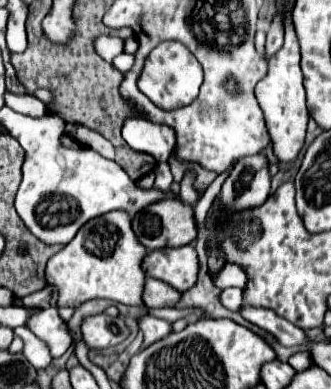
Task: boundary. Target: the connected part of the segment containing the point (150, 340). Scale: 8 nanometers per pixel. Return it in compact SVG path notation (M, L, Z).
M141 315L141 317L137 317L137 325L139 325L139 329L143 331L143 337L145 337L141 349L145 349L145 347L153 345L155 341L167 337L167 335L169 335L169 329L171 329L171 323L163 321L163 319L155 319L155 317L151 317L151 315Z

